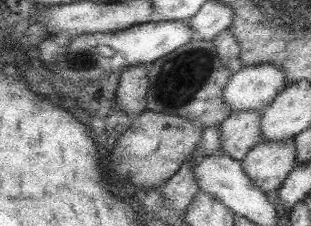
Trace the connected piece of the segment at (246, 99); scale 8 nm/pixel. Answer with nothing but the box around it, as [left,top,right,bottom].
[223,64,285,112]

